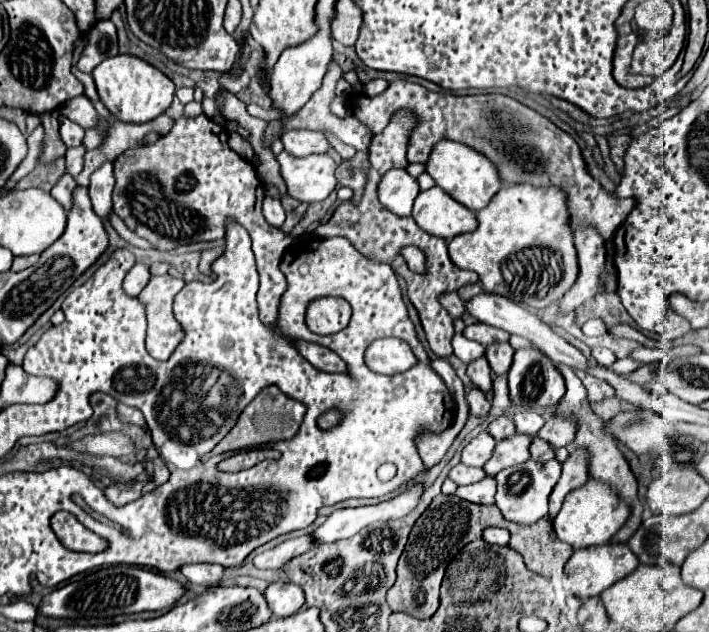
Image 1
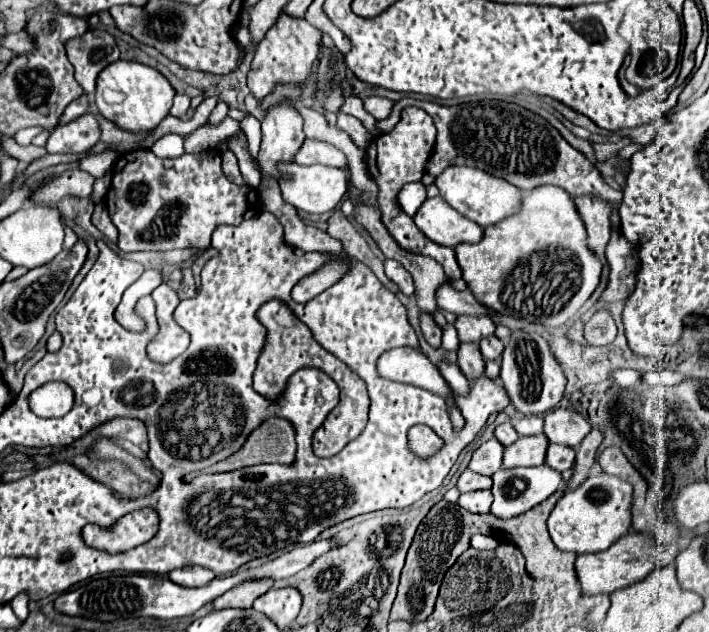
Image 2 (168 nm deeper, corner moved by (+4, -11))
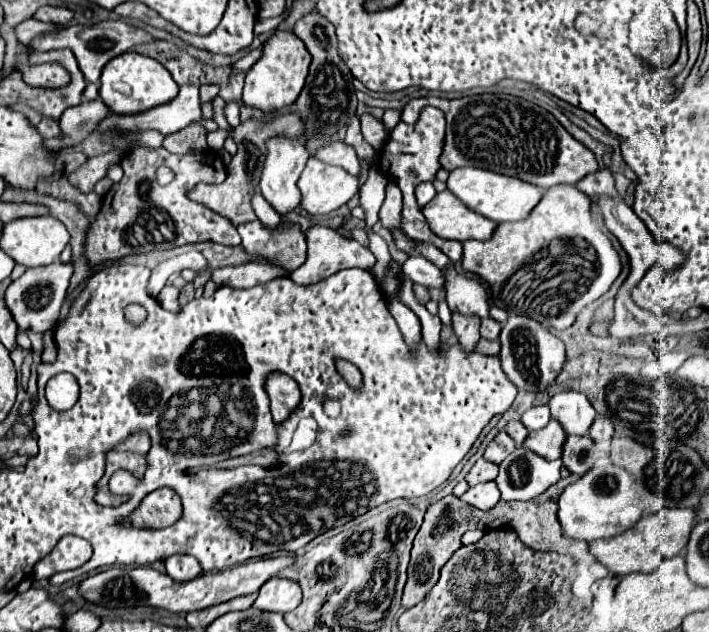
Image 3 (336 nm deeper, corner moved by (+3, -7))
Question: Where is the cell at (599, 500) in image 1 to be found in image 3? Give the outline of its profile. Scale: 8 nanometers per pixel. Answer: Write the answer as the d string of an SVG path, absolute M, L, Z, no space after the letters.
M620 466L590 468L580 480L570 484L558 500L558 520L562 524L562 534L574 540L606 540L618 536L632 528L644 514L644 502L636 492L634 478L628 470Z

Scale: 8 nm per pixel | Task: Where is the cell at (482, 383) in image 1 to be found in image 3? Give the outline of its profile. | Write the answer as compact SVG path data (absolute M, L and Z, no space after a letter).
M452 314L452 328L458 336L458 342L462 344L462 350L468 352L476 352L476 344L480 340L478 336L478 328L480 328L480 320L476 316L460 316L460 314Z

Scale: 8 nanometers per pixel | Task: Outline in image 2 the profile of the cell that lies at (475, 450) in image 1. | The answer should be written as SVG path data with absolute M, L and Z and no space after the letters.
M491 438L489 442L481 444L473 452L469 468L473 472L477 472L477 474L493 476L501 468L501 464L503 464L503 450L505 450L505 446L497 438Z

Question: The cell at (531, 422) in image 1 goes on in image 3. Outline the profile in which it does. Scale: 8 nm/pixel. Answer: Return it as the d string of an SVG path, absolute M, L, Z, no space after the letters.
M546 404L542 406L532 406L530 410L526 410L522 414L522 424L528 428L528 430L540 430L544 428L548 422L550 422L550 410Z

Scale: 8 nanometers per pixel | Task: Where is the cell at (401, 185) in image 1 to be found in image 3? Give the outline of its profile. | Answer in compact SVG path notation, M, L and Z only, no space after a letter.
M422 182L416 186L416 202L420 208L424 208L428 204L428 200L432 200L436 196L436 190L432 186L432 182Z

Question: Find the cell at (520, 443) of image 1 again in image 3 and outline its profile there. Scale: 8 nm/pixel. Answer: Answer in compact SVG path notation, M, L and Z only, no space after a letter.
M550 420L550 424L542 430L528 432L528 438L524 440L522 448L546 458L546 460L556 460L562 454L562 444L566 440L566 434L562 426L556 420Z

